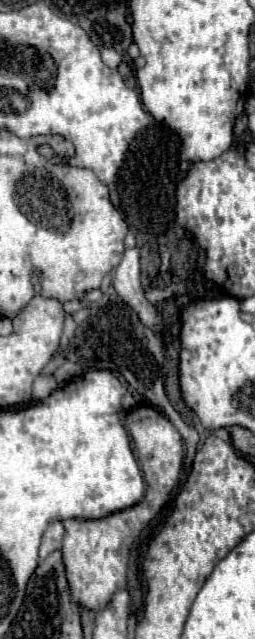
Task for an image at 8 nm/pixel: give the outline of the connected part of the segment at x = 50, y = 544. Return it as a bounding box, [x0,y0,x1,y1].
[39,521,65,559]

